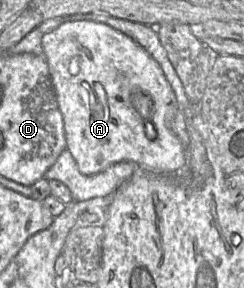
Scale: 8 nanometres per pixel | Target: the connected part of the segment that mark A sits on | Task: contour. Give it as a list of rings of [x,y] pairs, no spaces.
[[[87,20],[64,22],[55,30],[46,33],[42,37],[41,43],[43,47],[43,56],[48,64],[56,102],[63,118],[66,147],[75,159],[82,174],[92,176],[104,171],[109,166],[122,161],[130,161],[140,168],[163,174],[173,174],[174,172],[184,170],[187,167],[187,152],[171,129],[171,121],[178,109],[175,94],[159,64],[142,46],[132,38],[106,24]]]

